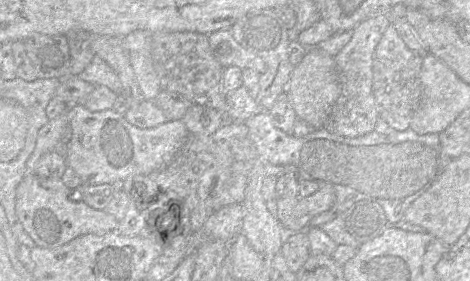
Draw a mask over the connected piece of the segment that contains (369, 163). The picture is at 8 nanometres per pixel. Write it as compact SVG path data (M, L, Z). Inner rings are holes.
M260 110L245 121L248 138L266 162L293 168L299 180L330 187L336 195L333 206L315 216L310 226L336 218L359 201L379 204L391 224L401 221L408 207L442 174L449 159L442 151L439 135L419 135L410 127L405 131L391 128L378 117L374 129L359 137L344 137L327 129L313 129L304 137L288 135L277 128L268 111Z

